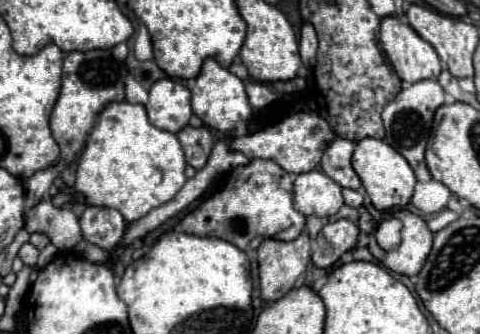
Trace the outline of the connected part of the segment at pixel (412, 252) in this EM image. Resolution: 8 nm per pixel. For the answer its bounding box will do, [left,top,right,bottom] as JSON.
[367,211,433,277]

